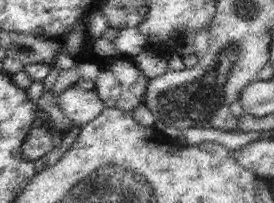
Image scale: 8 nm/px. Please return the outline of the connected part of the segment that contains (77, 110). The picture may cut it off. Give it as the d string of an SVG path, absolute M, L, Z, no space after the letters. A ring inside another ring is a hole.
M78 85L60 92L56 100L62 113L78 127L95 120L105 109L94 89L83 90Z

